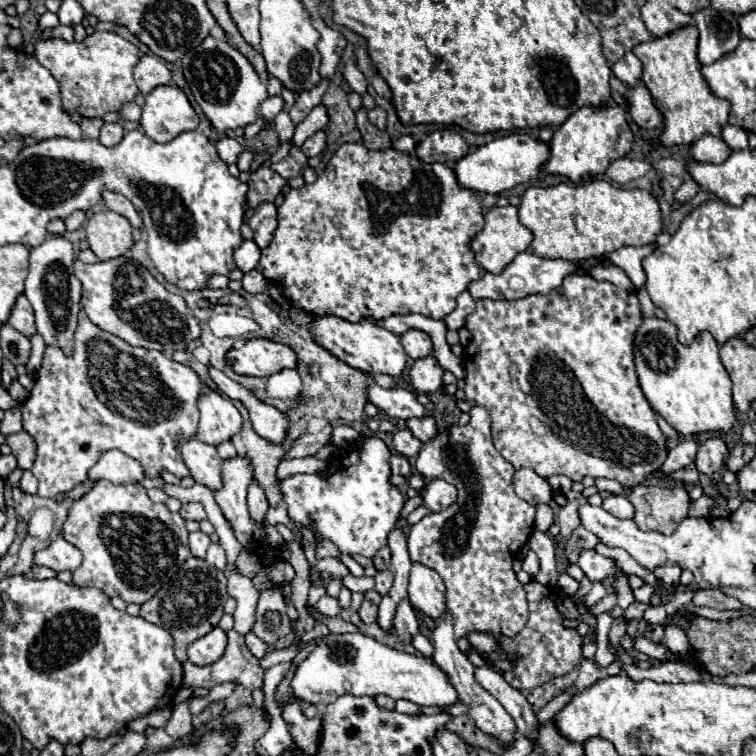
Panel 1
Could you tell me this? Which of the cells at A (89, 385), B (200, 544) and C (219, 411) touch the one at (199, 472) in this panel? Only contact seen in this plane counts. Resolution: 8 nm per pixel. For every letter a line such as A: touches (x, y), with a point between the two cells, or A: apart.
A: touches (180, 454)
B: apart
C: touches (204, 442)

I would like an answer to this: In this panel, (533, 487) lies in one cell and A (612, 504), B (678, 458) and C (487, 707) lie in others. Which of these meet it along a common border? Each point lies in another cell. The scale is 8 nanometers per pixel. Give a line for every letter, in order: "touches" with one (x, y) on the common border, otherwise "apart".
A: apart
B: apart
C: touches (518, 494)

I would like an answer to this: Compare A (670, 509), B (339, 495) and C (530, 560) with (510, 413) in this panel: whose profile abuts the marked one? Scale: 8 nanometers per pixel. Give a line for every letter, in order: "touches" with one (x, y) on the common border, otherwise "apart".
A: touches (637, 485)
B: apart
C: apart

